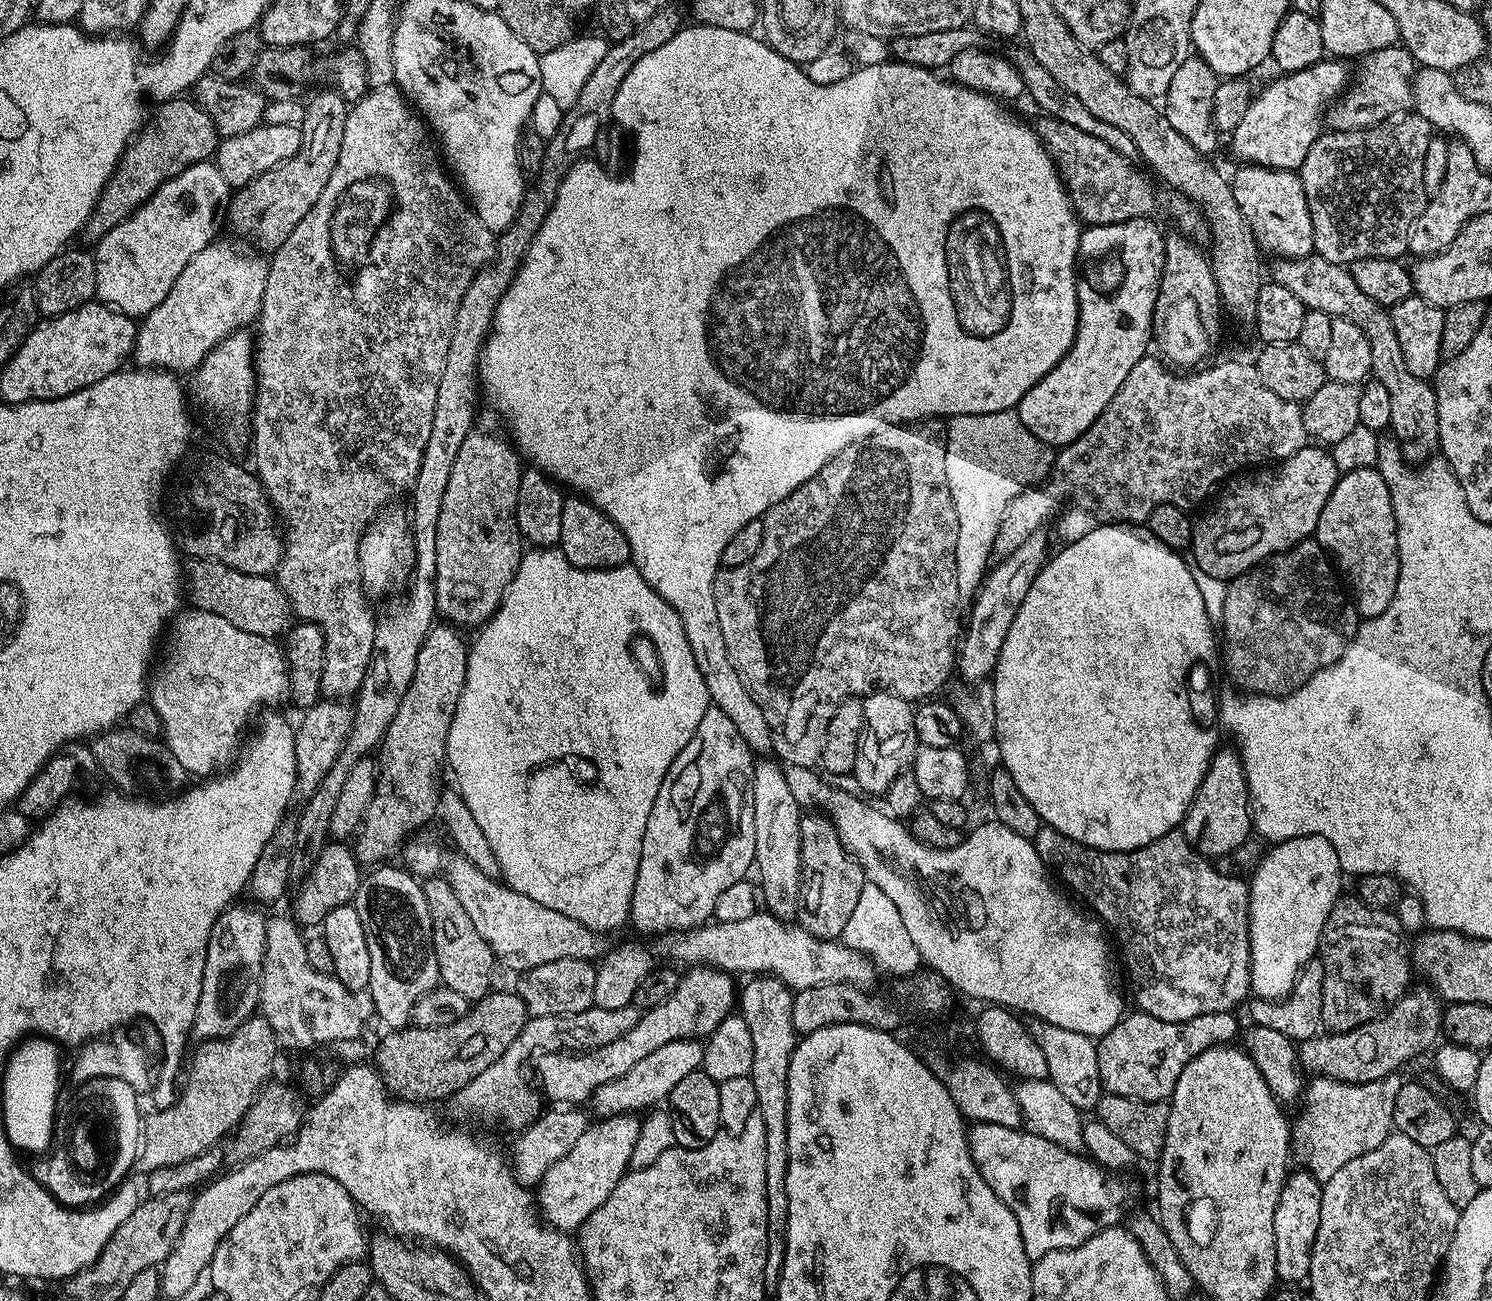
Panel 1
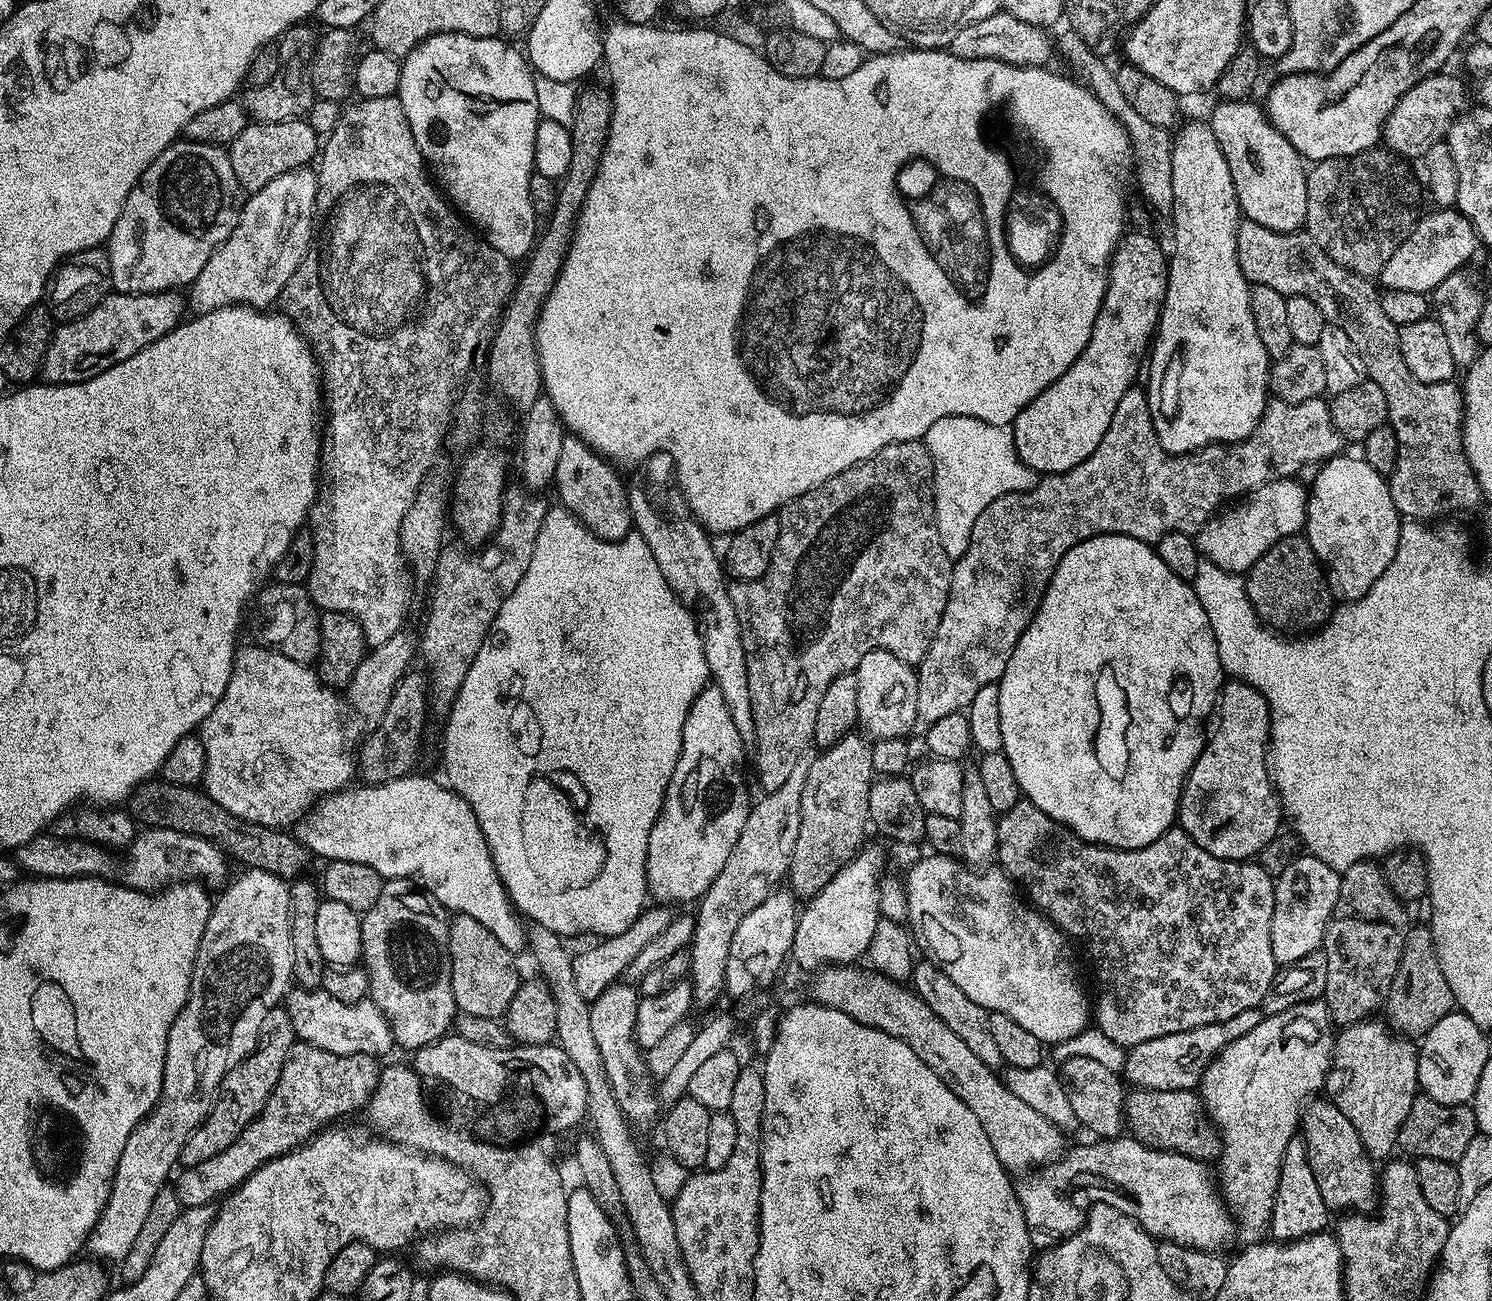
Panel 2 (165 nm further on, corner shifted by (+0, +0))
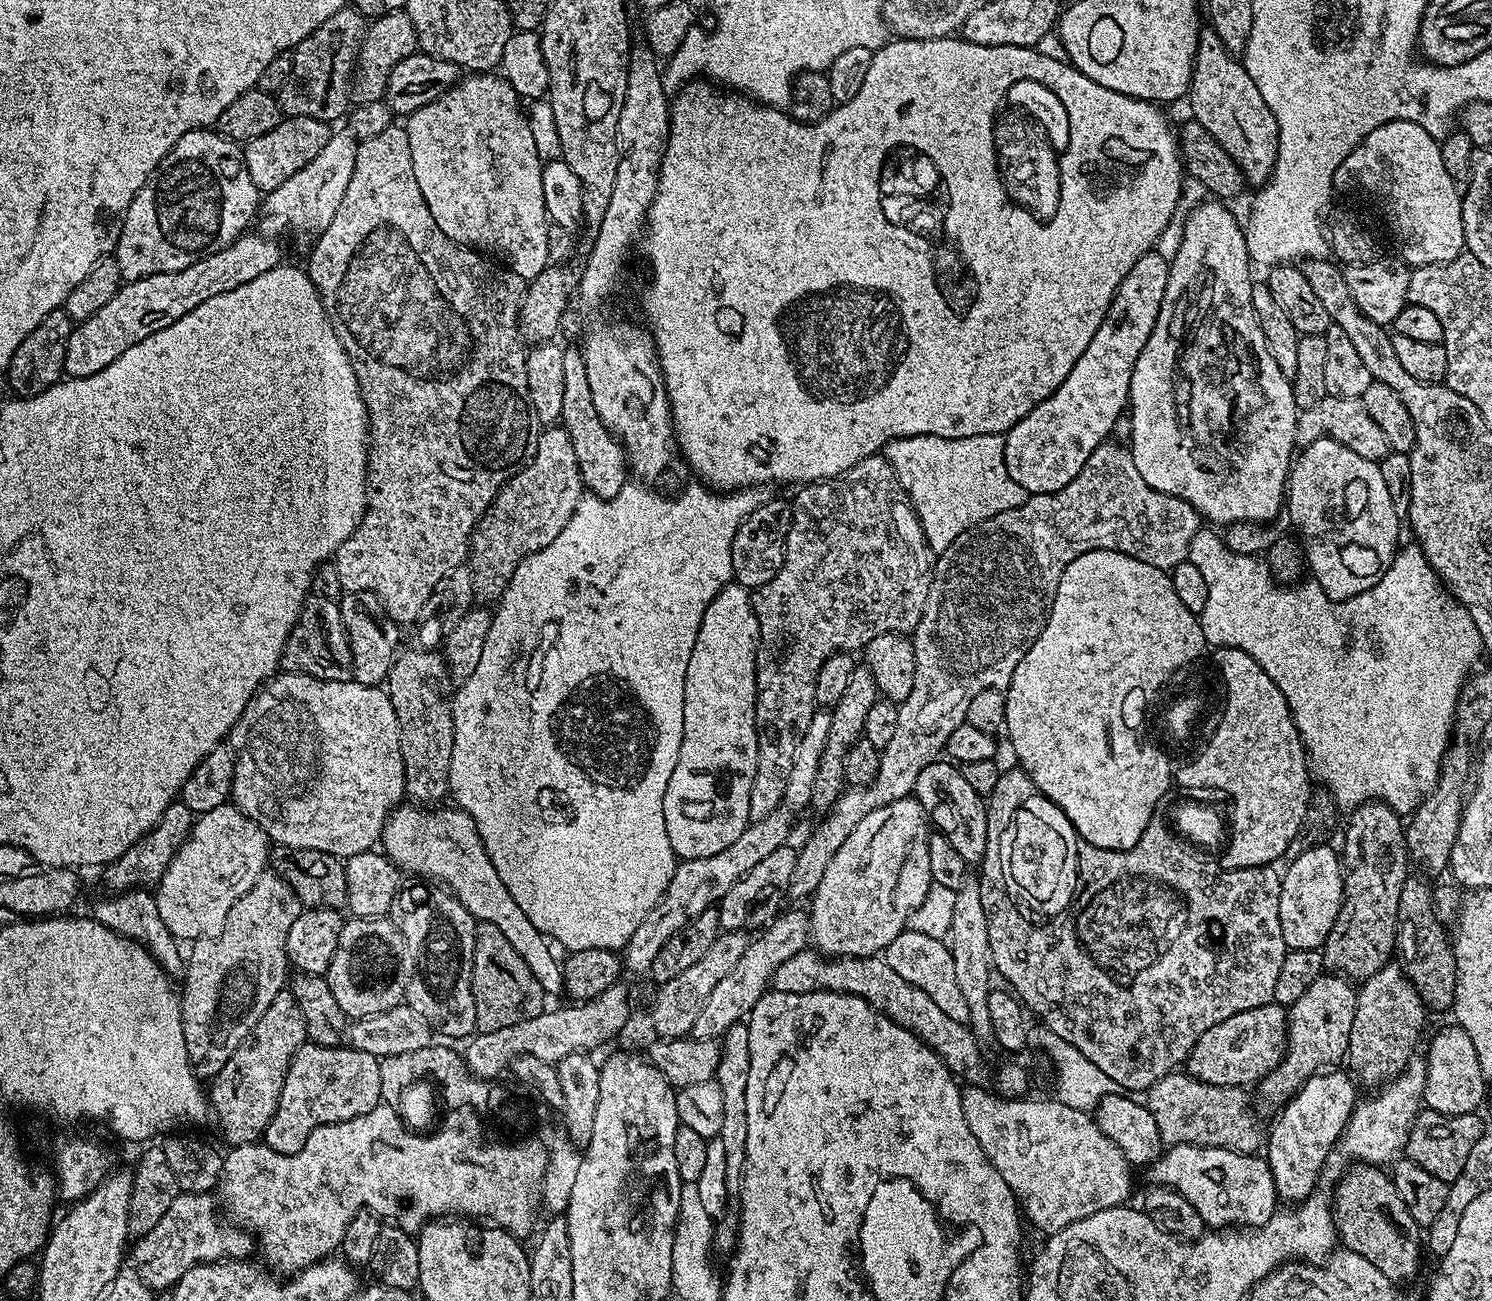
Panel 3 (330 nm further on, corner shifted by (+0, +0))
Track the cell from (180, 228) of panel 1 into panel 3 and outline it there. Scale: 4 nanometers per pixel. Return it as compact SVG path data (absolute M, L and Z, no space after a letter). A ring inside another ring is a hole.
M194 128L191 132L182 134L182 138L178 138L176 145L166 154L166 158L162 158L160 165L149 174L148 180L142 186L142 190L138 190L138 194L130 202L130 206L126 210L120 237L114 249L114 259L118 262L121 281L141 280L142 278L153 276L154 274L186 270L186 266L198 262L203 256L209 256L218 250L222 250L228 244L233 244L239 236L245 235L250 228L248 223L255 218L256 212L258 216L258 209L261 207L261 204L262 193L260 189L254 186L254 182L246 170L244 149L241 145L235 144L232 140L227 140L226 137L221 136L219 132L209 130L208 128Z

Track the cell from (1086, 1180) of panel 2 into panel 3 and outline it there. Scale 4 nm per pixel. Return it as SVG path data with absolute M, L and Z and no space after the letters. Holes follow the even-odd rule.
M1174 1144L1147 1169L1151 1183L1176 1188L1212 1230L1261 1228L1278 1210L1272 1171L1263 1155L1243 1156L1221 1148Z

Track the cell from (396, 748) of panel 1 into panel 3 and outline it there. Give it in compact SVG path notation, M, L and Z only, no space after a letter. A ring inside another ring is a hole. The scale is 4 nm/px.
M562 426L545 427L534 454L507 482L500 485L484 517L472 530L466 566L472 571L475 599L480 602L499 601L514 570L531 552L550 546L550 542L562 534L562 526L570 522L570 514L574 514L585 494L570 434Z

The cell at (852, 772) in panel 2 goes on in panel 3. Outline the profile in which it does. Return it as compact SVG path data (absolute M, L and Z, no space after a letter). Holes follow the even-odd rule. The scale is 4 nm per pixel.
M857 666L854 674L850 674L850 682L846 682L846 691L842 698L831 705L832 721L830 722L830 738L826 738L825 749L822 750L821 762L818 763L817 777L814 779L814 790L811 807L813 809L827 810L841 792L845 791L846 781L844 779L844 759L847 752L854 746L856 740L864 735L866 726L866 714L870 706L878 699L874 674L866 666Z

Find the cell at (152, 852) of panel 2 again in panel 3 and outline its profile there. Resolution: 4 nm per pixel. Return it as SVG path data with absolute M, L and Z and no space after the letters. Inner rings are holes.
M231 802L224 803L207 812L197 815L192 821L192 829L182 846L170 858L170 866L166 866L166 874L162 874L160 883L155 885L154 895L158 914L162 914L162 922L166 922L166 930L176 937L177 941L195 942L213 940L222 934L222 926L226 926L226 914L230 914L230 906L242 898L258 882L258 878L270 864L270 841L267 834L258 827L249 816Z

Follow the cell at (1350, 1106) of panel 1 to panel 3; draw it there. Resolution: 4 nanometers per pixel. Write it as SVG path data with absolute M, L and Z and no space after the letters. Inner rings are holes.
M1390 962L1378 974L1359 985L1356 993L1354 1026L1350 1026L1350 1042L1347 1059L1360 1075L1359 1083L1383 1085L1394 1076L1399 1076L1413 1059L1416 1043L1424 1032L1426 1009L1418 990L1405 974L1399 963Z

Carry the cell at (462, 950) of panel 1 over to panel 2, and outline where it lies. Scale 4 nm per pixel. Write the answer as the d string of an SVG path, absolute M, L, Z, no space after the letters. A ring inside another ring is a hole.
M456 914L449 919L450 962L452 963L452 985L454 1002L460 1012L475 1014L478 1018L500 1018L507 1013L514 994L518 994L522 975L516 969L517 957L482 922L463 914Z

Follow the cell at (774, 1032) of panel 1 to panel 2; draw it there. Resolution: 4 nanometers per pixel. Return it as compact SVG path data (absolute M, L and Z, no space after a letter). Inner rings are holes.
M787 887L772 890L764 902L750 911L734 931L730 943L729 960L726 962L724 987L736 996L768 988L776 980L779 972L785 971L792 955L792 943L798 919L798 897Z

